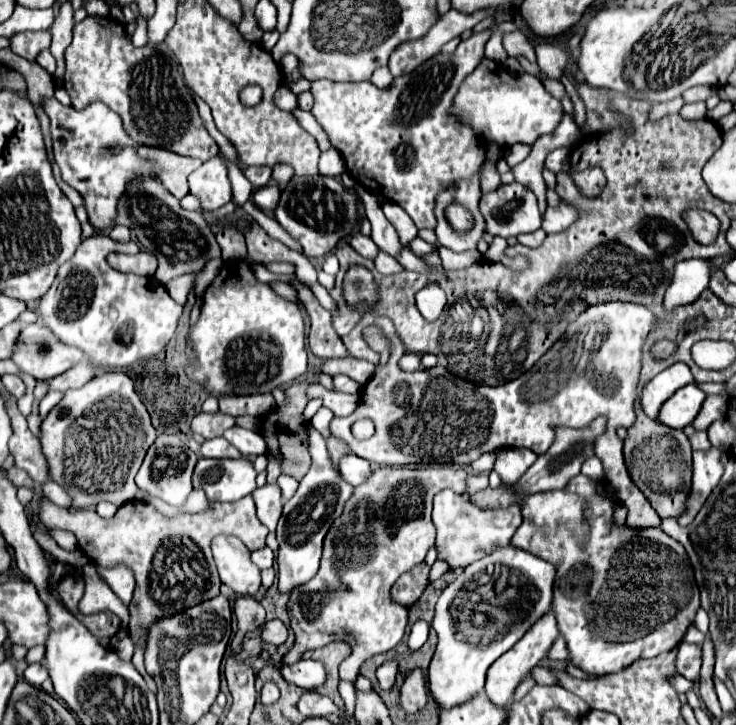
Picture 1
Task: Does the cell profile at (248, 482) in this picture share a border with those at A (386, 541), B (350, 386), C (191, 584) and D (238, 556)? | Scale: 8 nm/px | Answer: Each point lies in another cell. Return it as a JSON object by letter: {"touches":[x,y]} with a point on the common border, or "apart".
{"A":"apart","B":"apart","C":{"touches":[231,501]},"D":"apart"}

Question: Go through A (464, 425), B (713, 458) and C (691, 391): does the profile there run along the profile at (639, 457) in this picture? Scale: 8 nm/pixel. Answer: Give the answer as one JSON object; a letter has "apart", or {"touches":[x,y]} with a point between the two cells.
{"A":{"touches":[636,485]},"B":{"touches":[690,485]},"C":{"touches":[668,426]}}

